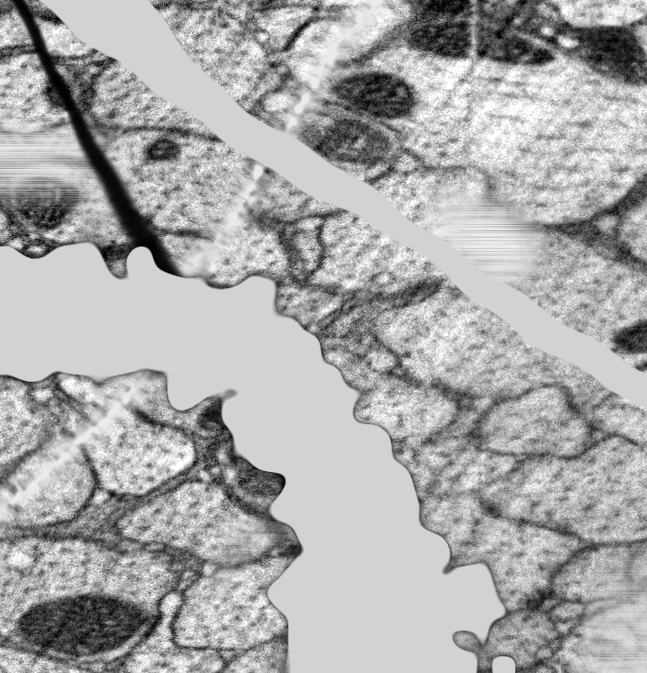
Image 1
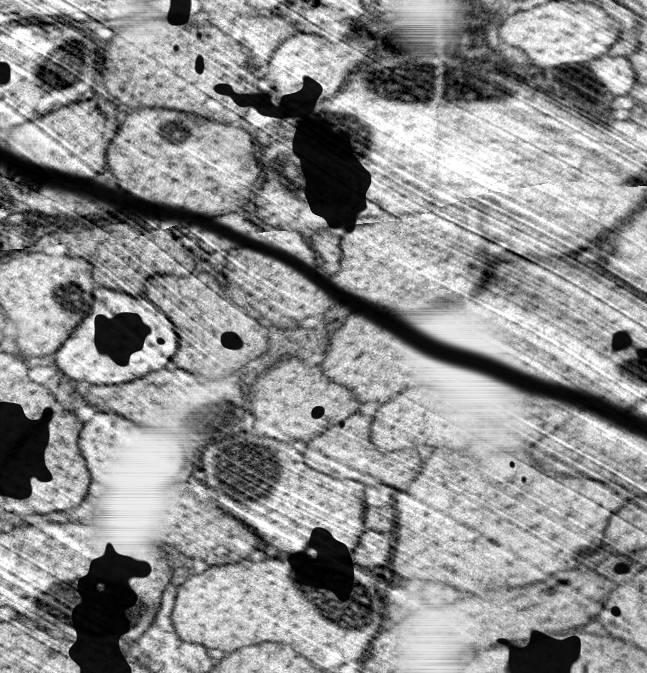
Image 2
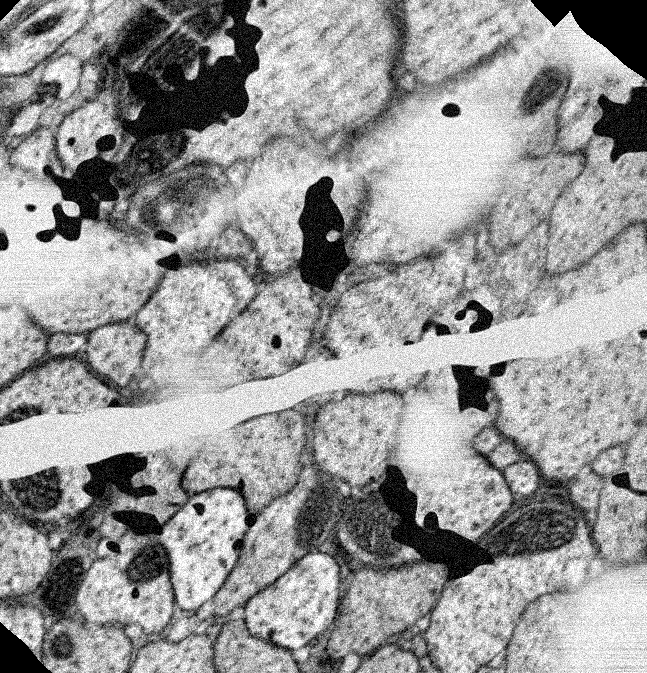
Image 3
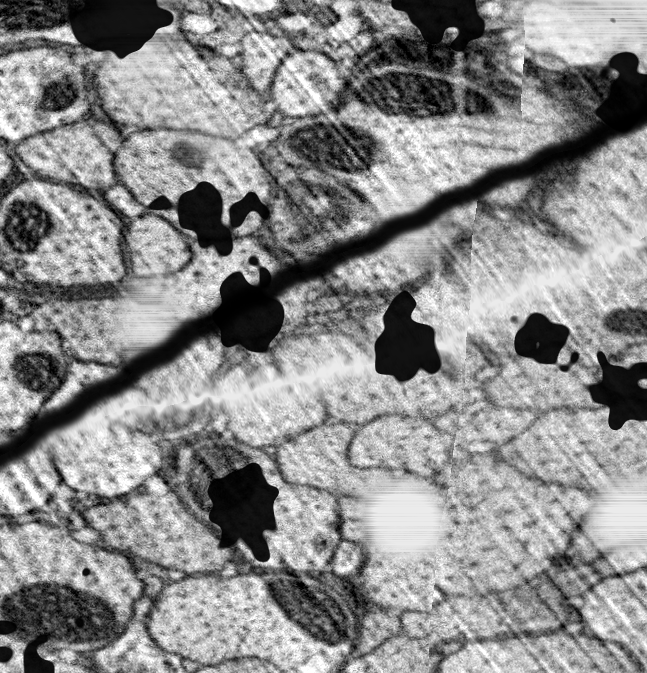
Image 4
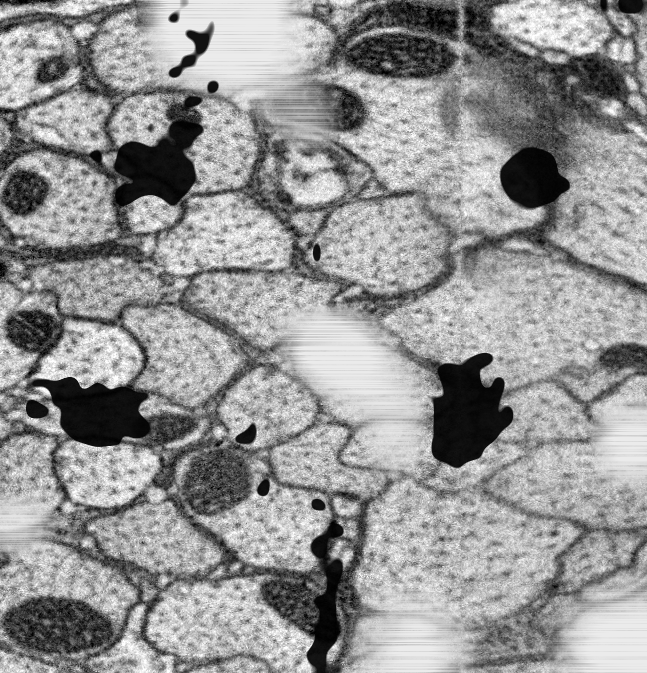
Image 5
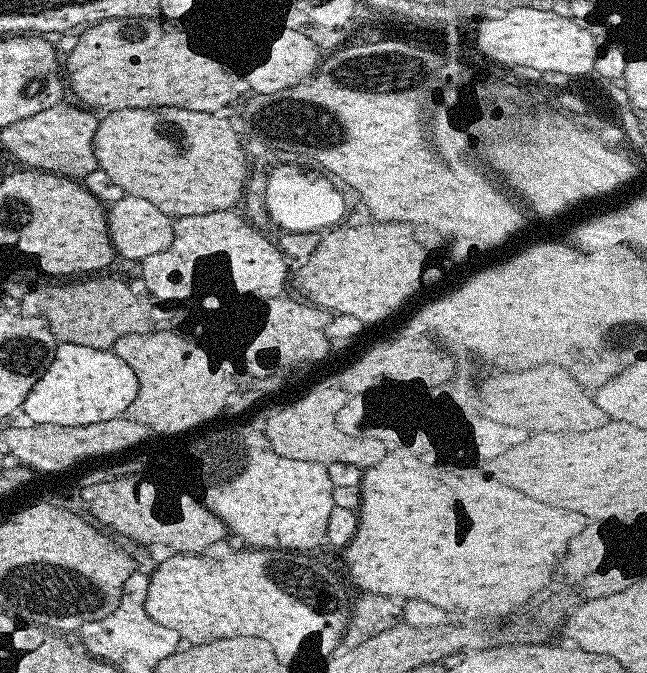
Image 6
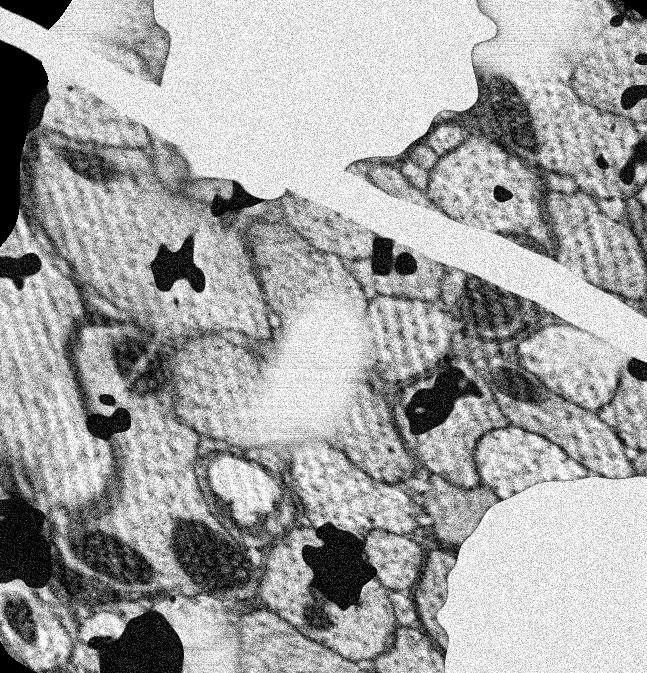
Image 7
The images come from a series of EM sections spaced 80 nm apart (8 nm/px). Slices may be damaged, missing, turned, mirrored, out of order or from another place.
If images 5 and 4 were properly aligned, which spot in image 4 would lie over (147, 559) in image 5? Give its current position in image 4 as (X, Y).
(147, 553)

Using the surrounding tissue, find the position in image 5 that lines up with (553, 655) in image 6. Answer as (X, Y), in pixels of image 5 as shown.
(543, 669)

